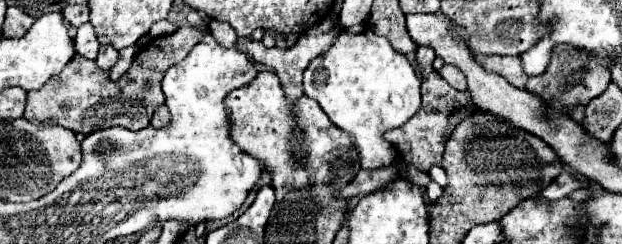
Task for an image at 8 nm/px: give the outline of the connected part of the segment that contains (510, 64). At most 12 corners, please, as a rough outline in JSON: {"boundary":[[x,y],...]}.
{"boundary":[[469,51],[485,71],[497,73],[513,87],[525,89],[521,57]]}

